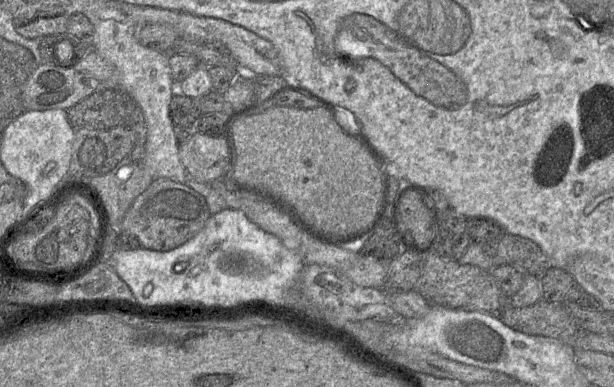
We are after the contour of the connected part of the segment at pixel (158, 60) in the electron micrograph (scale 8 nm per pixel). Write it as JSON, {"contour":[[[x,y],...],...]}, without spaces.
{"contour":[[[112,19],[94,23],[93,50],[112,63],[119,72],[119,87],[128,92],[142,110],[147,126],[146,155],[143,159],[153,181],[169,178],[185,184],[189,175],[179,159],[179,143],[170,116],[170,103],[177,92],[169,65],[169,55],[146,47],[137,37],[138,25]]]}

